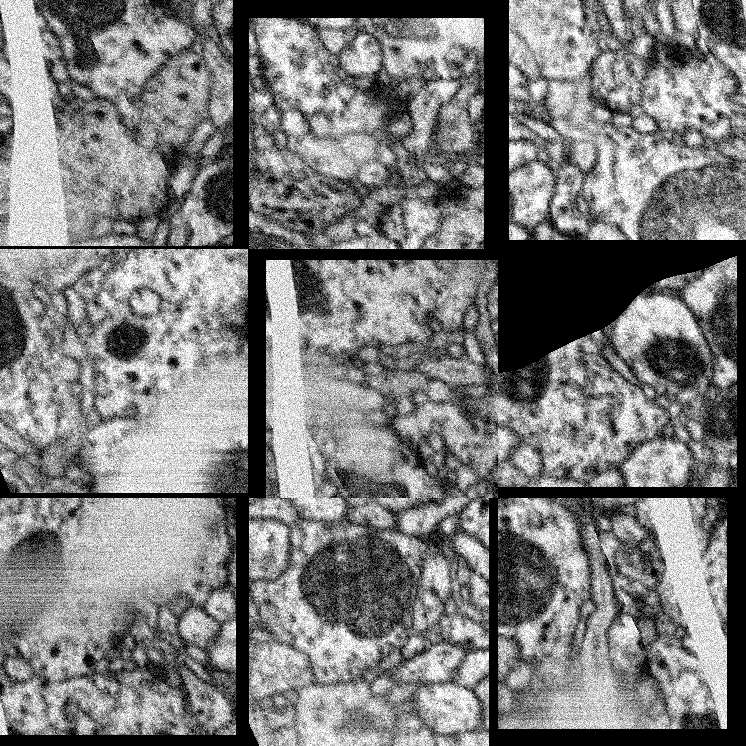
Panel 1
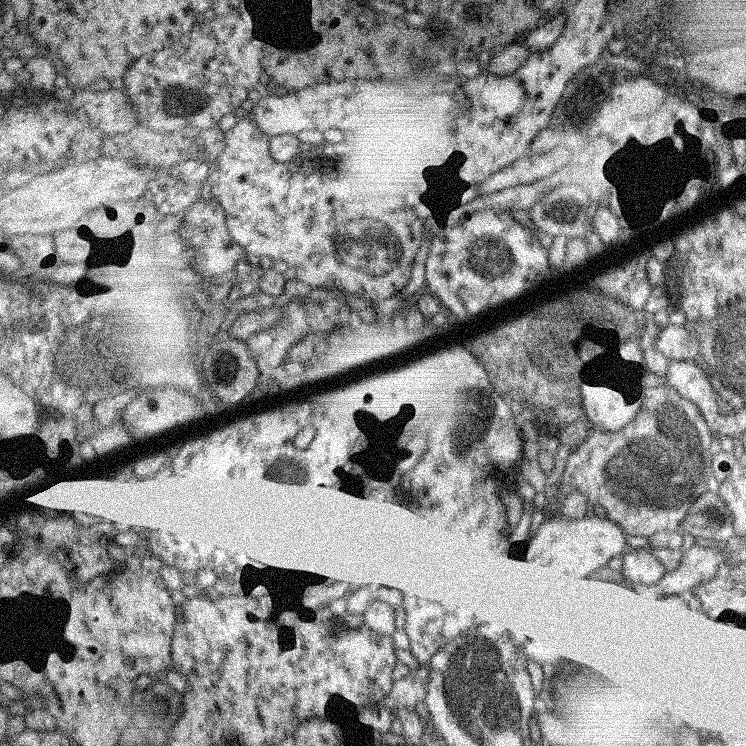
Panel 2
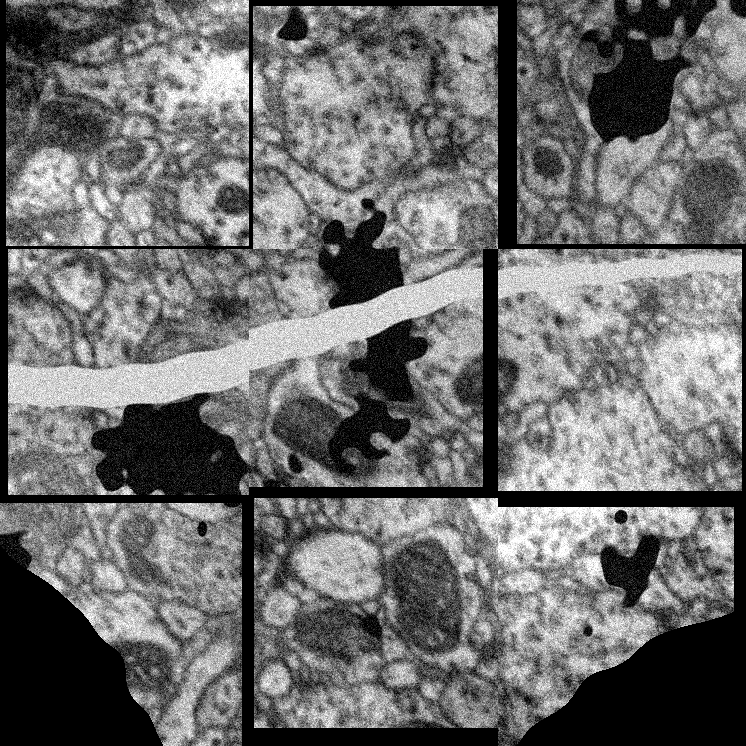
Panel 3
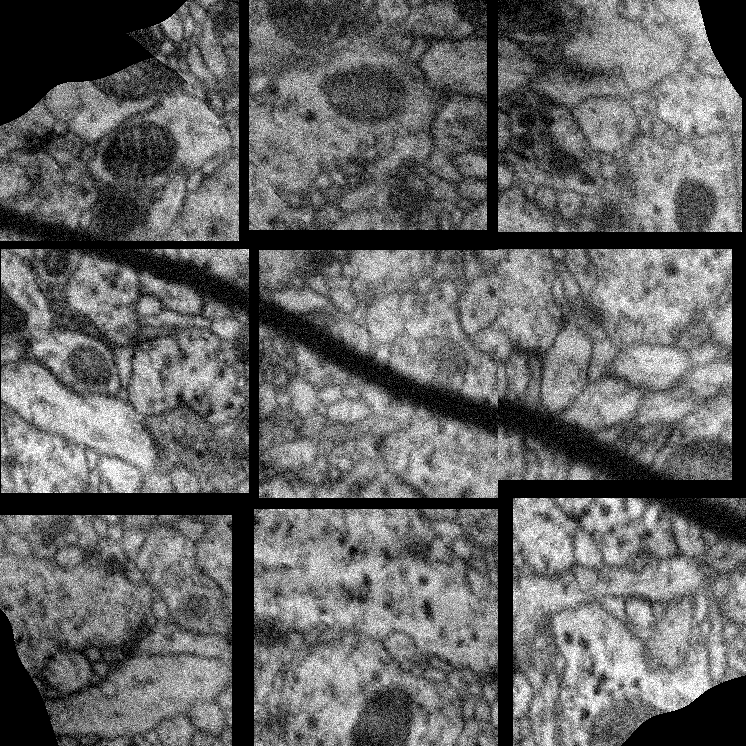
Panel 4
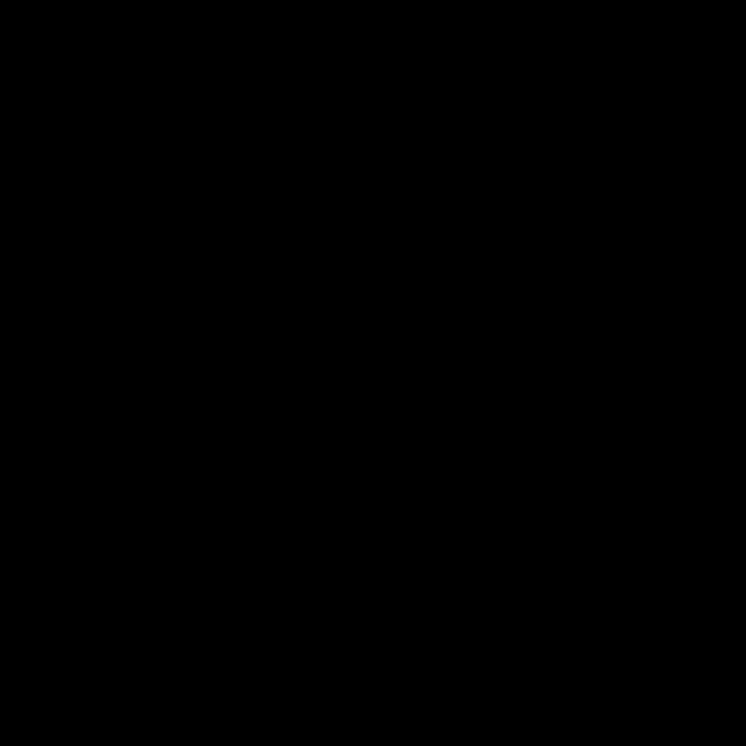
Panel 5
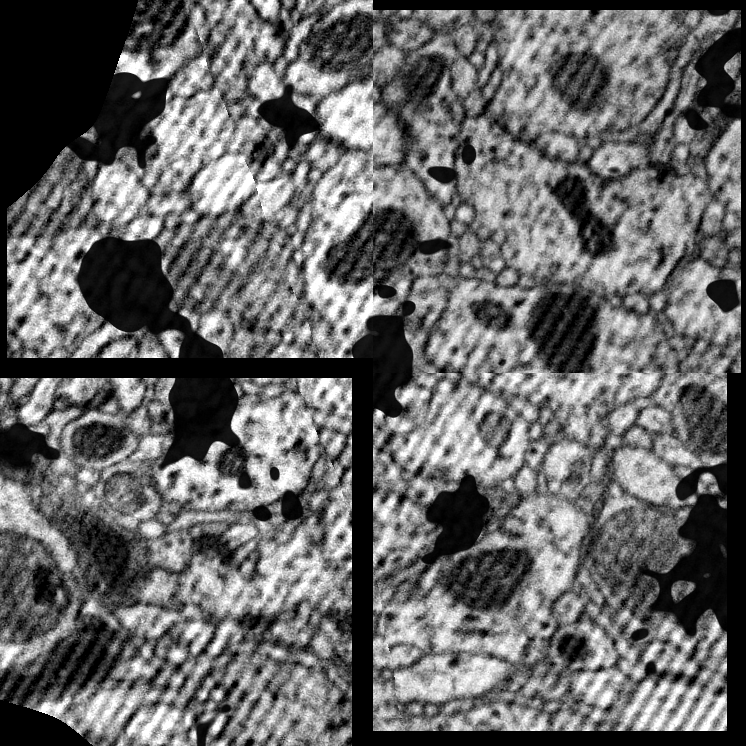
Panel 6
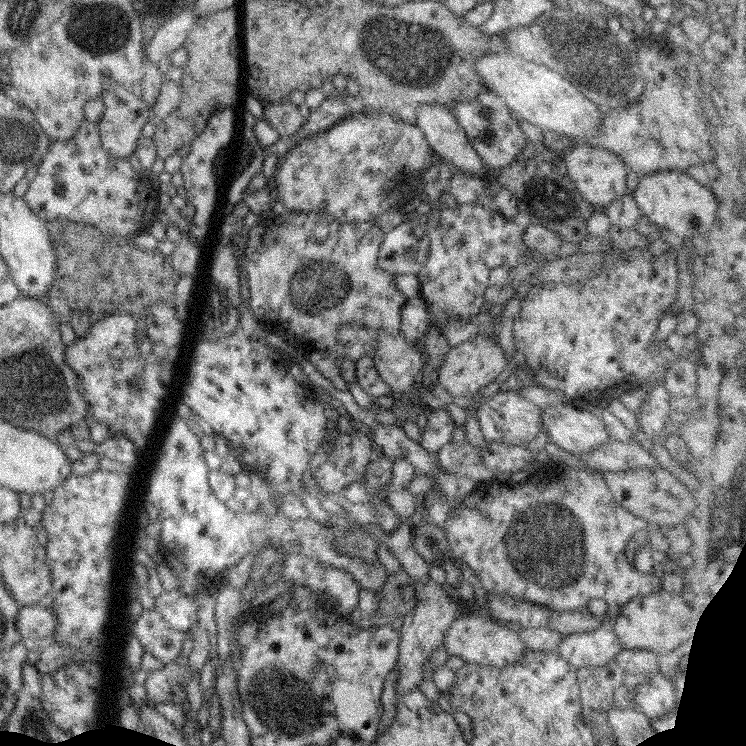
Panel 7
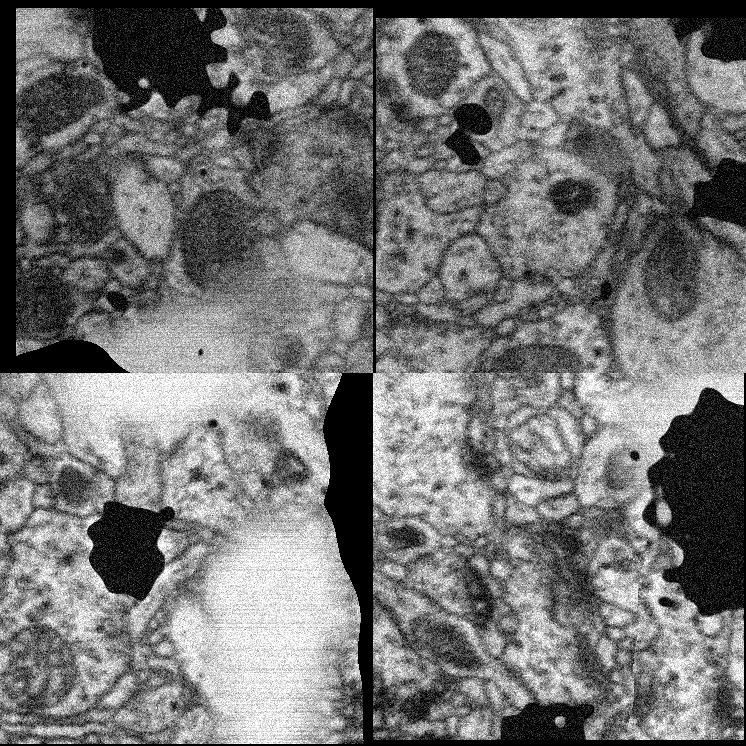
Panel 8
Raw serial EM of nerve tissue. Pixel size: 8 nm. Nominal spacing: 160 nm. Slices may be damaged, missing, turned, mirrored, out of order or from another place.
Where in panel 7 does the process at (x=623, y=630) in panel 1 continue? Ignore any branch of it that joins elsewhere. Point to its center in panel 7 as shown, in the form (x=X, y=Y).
(x=178, y=610)

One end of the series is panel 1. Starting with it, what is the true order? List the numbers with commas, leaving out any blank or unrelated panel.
1, 4, 7, 8, 2, 3, 6

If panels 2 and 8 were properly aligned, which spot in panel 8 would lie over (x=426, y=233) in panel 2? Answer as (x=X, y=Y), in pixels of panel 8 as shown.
(x=65, y=725)

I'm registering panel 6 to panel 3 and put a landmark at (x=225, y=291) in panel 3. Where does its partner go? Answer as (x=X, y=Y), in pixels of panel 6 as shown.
(x=249, y=345)

